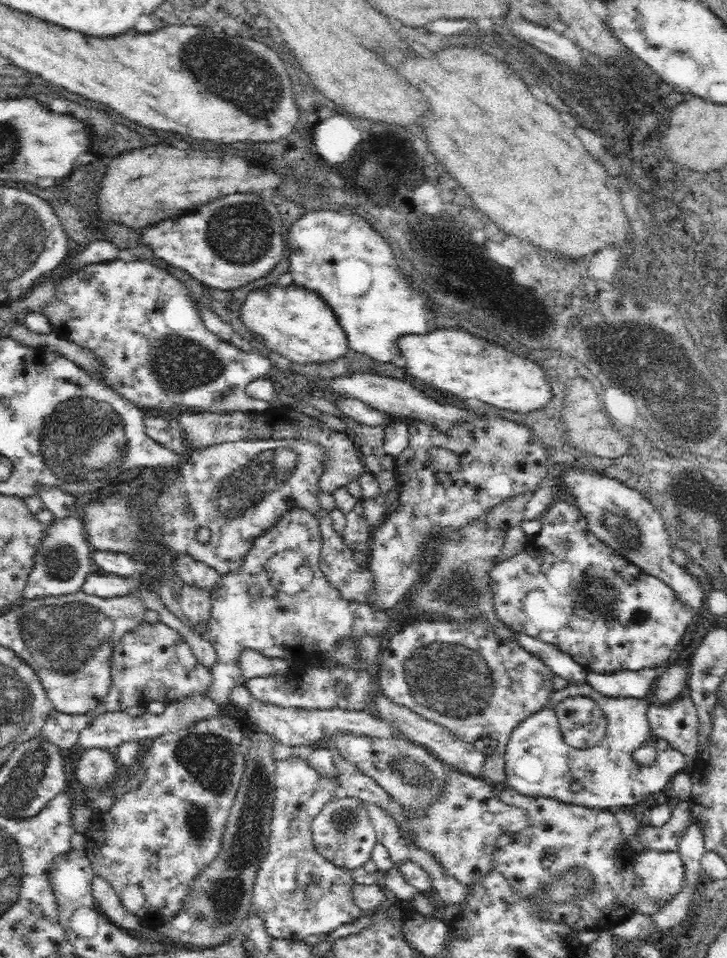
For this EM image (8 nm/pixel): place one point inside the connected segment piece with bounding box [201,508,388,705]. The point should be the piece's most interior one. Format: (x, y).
(280, 602)

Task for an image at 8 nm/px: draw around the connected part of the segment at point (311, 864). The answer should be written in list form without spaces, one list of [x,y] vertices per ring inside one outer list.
[[[288,757],[277,762],[275,803],[271,818],[269,850],[260,863],[255,883],[251,910],[264,920],[264,928],[274,939],[302,941],[312,935],[329,934],[342,924],[350,924],[361,916],[361,909],[355,904],[352,890],[355,882],[352,879],[354,870],[332,864],[316,851],[313,844],[311,824],[314,817],[337,794],[341,792],[340,774],[328,774],[322,778],[316,770],[307,764],[304,758]]]

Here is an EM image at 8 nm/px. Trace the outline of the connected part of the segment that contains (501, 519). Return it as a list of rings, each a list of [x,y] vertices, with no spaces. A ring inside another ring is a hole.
[[[519,494],[493,506],[485,516],[486,523],[503,532],[520,525],[530,495]]]

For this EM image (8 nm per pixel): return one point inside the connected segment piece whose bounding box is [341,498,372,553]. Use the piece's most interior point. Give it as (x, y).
(356, 532)

